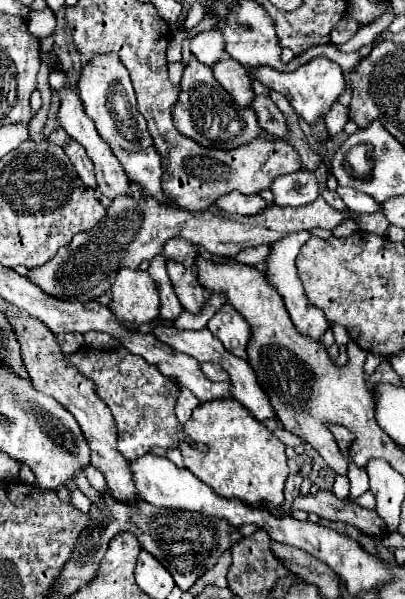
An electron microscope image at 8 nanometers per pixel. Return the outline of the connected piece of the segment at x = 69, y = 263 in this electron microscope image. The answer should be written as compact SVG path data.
M118 196L106 210L104 220L88 230L74 236L74 242L60 248L54 260L32 268L28 278L38 284L46 294L72 302L88 302L110 290L120 268L138 268L142 260L152 260L162 252L162 246L170 238L184 238L216 256L236 256L240 250L258 244L274 244L280 238L298 230L334 230L342 222L350 220L350 212L340 212L326 204L318 196L306 206L268 206L268 210L256 216L240 216L220 212L216 206L204 212L186 212L182 208L160 204L152 198L136 200L132 196Z

